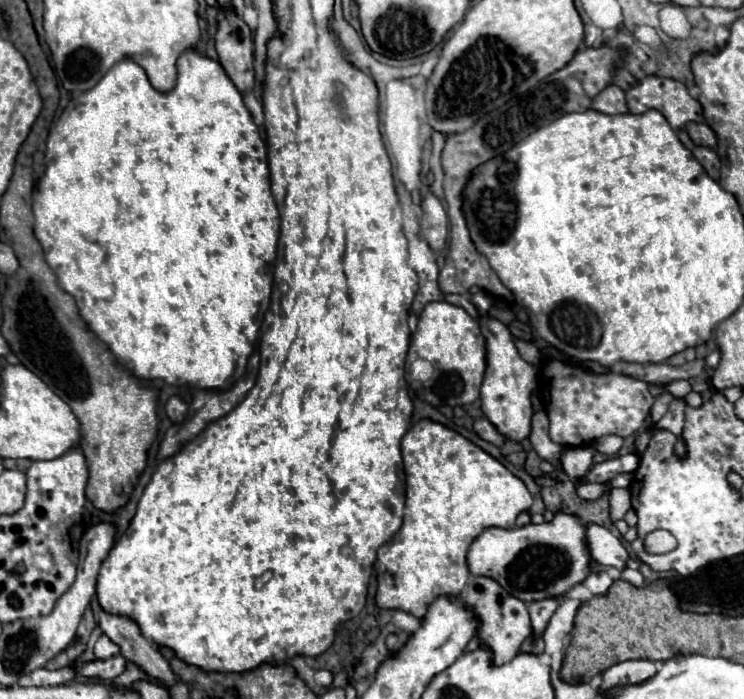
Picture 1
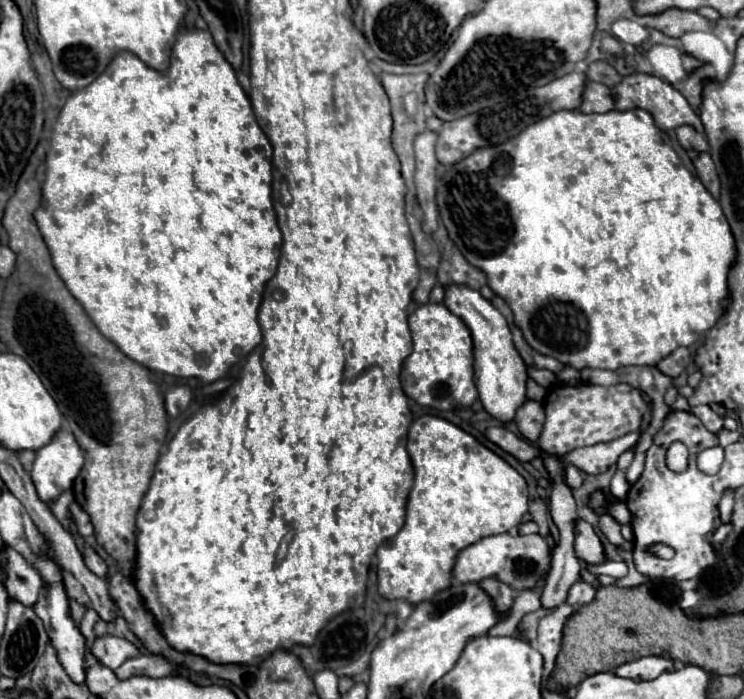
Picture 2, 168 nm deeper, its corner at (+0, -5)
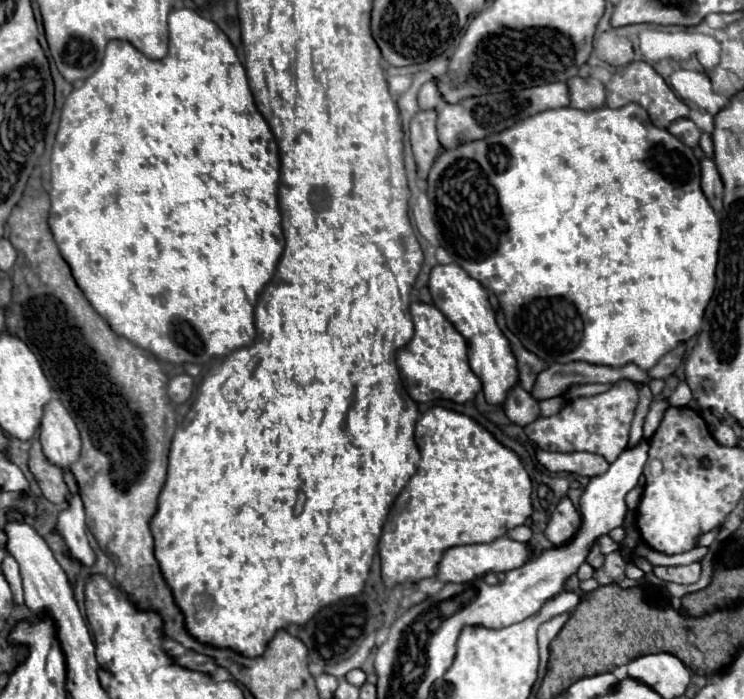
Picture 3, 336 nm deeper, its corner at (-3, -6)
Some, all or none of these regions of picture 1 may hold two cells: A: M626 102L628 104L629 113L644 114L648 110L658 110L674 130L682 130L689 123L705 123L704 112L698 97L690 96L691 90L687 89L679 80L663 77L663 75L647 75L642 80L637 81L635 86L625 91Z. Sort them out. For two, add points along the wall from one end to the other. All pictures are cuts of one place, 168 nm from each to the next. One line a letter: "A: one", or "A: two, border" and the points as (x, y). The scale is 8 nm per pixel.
A: one

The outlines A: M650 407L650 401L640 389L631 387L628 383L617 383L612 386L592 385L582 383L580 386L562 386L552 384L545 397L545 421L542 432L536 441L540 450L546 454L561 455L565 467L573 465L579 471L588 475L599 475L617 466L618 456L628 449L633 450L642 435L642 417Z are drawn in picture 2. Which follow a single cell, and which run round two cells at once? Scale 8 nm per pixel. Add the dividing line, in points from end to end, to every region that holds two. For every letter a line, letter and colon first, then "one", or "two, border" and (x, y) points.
A: two, border (638, 428), (607, 442), (598, 442), (573, 448), (562, 456)

